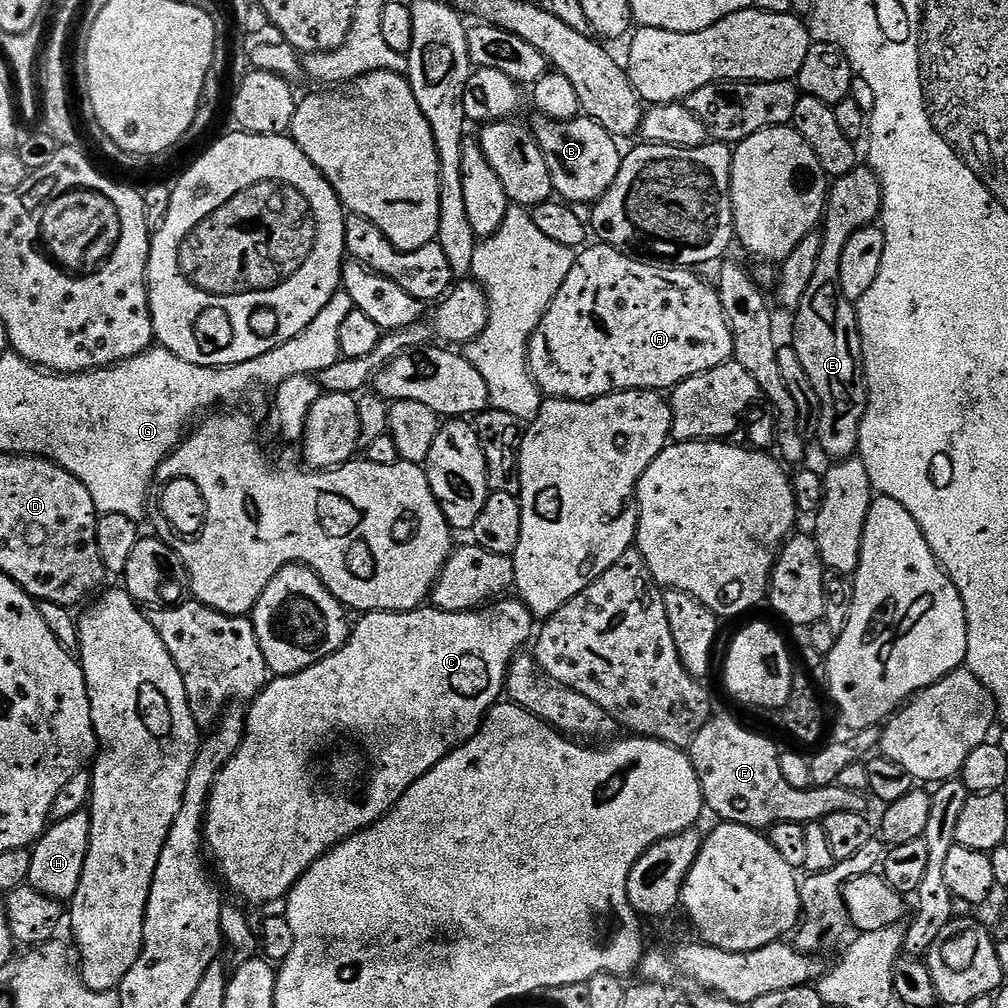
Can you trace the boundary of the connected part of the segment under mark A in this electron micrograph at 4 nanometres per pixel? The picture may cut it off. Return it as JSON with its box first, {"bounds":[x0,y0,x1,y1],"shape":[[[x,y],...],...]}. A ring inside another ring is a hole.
{"bounds":[528,242,733,400],"shape":[[[603,242],[594,244],[585,247],[577,255],[570,274],[566,274],[566,282],[562,282],[562,290],[558,290],[554,302],[550,302],[538,330],[534,330],[528,343],[528,369],[532,371],[536,385],[540,387],[545,397],[557,400],[594,400],[598,396],[608,396],[612,392],[629,392],[635,388],[671,390],[686,378],[694,374],[702,374],[706,370],[714,370],[714,366],[722,366],[733,359],[732,331],[722,310],[720,293],[713,285],[711,288],[706,281],[699,280],[695,276],[697,274],[695,271],[669,266],[664,262],[649,262],[643,258],[630,256],[626,252],[620,252],[617,248],[611,248],[609,244]]]}

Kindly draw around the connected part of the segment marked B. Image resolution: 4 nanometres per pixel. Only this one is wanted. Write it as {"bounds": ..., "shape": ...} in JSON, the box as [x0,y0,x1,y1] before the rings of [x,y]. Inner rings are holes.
{"bounds":[530,115,623,206],"shape":[[[537,115],[535,119],[530,127],[538,146],[544,151],[553,193],[573,206],[595,204],[606,190],[610,190],[621,168],[623,153],[617,146],[617,139],[598,126],[598,122],[587,118],[552,120],[549,116]]]}

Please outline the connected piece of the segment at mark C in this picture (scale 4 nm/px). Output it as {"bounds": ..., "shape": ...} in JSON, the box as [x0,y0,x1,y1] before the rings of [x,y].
{"bounds":[204,598,534,905],"shape":[[[500,598],[495,602],[489,603],[483,608],[478,608],[474,612],[444,612],[440,608],[431,606],[421,606],[415,612],[369,612],[359,617],[360,621],[355,621],[354,627],[351,629],[348,640],[334,654],[330,654],[322,662],[318,662],[314,666],[310,666],[306,670],[302,670],[293,676],[278,676],[269,679],[268,685],[257,694],[251,701],[250,707],[246,712],[248,725],[244,731],[244,741],[242,746],[238,746],[238,750],[234,754],[234,758],[230,758],[230,762],[226,762],[226,766],[218,774],[216,784],[212,788],[212,793],[208,799],[208,814],[204,818],[204,843],[207,851],[214,859],[220,863],[220,872],[224,875],[224,880],[228,883],[228,888],[232,892],[237,892],[241,896],[239,899],[245,905],[248,904],[272,904],[276,899],[287,897],[288,891],[296,885],[298,878],[302,878],[302,874],[306,874],[306,870],[310,870],[310,866],[314,866],[314,862],[318,862],[318,858],[322,858],[334,846],[338,846],[343,840],[348,840],[354,834],[358,834],[364,828],[368,828],[372,824],[377,824],[384,815],[392,809],[402,798],[402,794],[406,794],[406,790],[410,790],[410,786],[414,786],[414,782],[418,782],[418,778],[422,778],[426,773],[436,765],[442,758],[449,756],[455,748],[459,748],[461,744],[465,744],[470,738],[474,738],[480,730],[480,725],[484,722],[484,717],[488,711],[495,706],[498,701],[505,695],[505,680],[508,676],[508,668],[512,663],[513,657],[521,651],[520,648],[524,643],[531,641],[534,636],[534,617],[532,611],[522,603],[518,598]]]}

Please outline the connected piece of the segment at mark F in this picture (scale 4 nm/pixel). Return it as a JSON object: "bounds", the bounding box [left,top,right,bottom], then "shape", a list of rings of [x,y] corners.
{"bounds":[688,715,865,830],"shape":[[[715,715],[695,735],[688,749],[698,774],[707,809],[725,823],[767,830],[778,822],[819,823],[830,814],[863,815],[865,797],[840,785],[796,790],[784,780],[780,762],[781,751],[768,738],[746,730],[736,721]]]}

